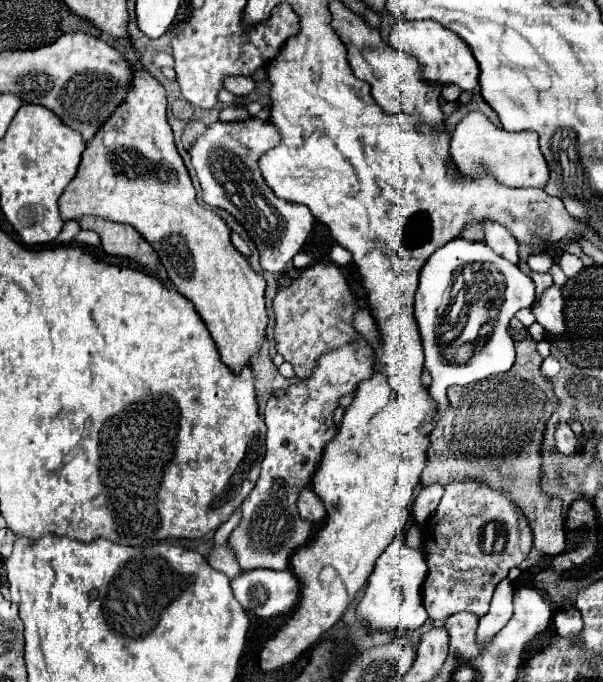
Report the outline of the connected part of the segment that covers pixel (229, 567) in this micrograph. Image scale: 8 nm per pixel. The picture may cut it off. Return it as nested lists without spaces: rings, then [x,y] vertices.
[[[222,544],[220,548],[212,550],[212,552],[208,554],[208,562],[210,562],[218,572],[226,574],[230,580],[240,574],[240,568],[238,568],[238,564],[236,564],[236,560],[234,560],[228,544]]]

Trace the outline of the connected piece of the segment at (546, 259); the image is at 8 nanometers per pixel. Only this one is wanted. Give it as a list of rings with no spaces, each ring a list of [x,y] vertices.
[[[546,252],[528,258],[530,270],[532,270],[532,272],[538,272],[538,274],[546,274],[552,264],[554,264],[554,256],[550,256],[550,254],[546,254]]]

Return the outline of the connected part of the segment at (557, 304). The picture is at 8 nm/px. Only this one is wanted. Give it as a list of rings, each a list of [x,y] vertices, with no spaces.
[[[552,284],[544,290],[538,306],[532,310],[536,316],[536,322],[550,334],[562,334],[564,332],[564,296],[562,290]]]

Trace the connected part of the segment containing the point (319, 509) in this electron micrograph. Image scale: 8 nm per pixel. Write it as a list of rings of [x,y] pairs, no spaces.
[[[304,488],[300,498],[298,498],[298,512],[302,518],[318,524],[326,518],[326,508],[324,508],[324,502],[312,494],[312,488]]]

